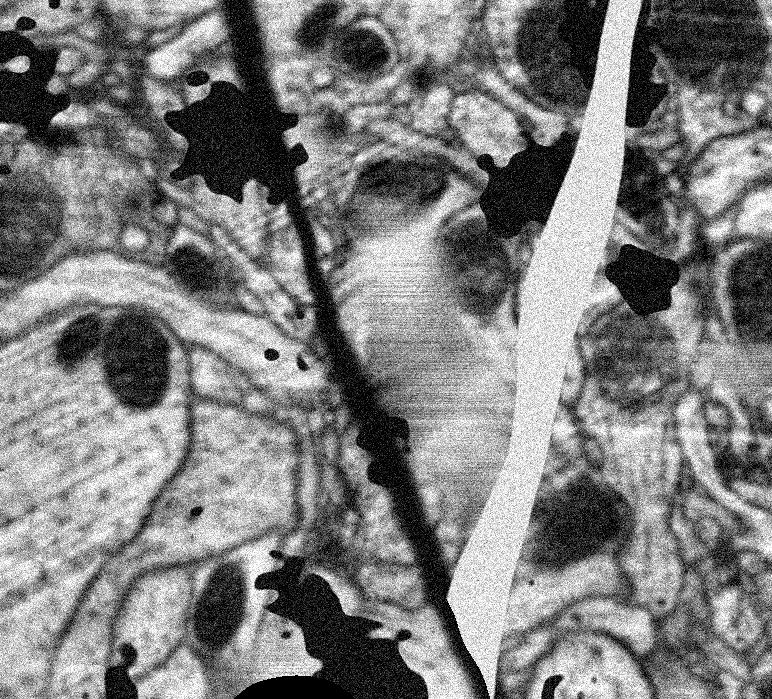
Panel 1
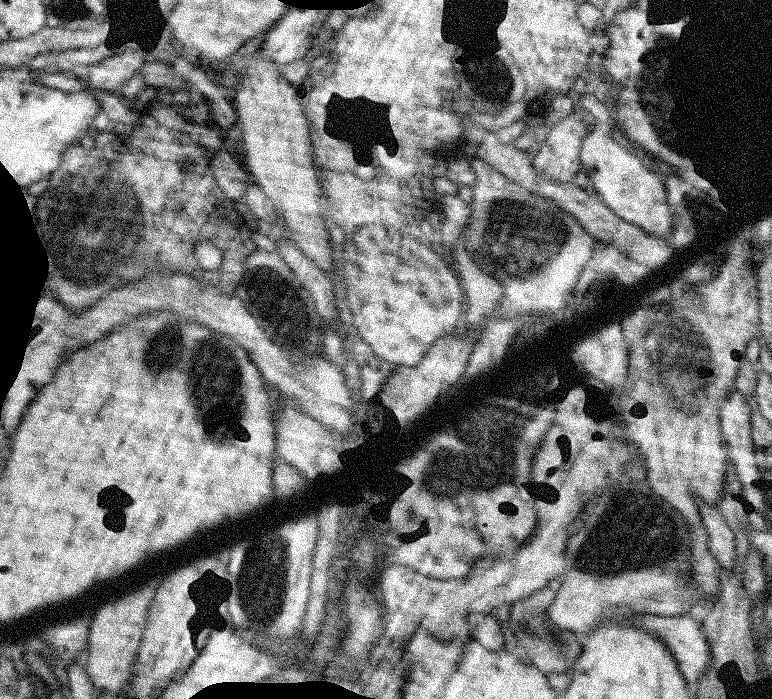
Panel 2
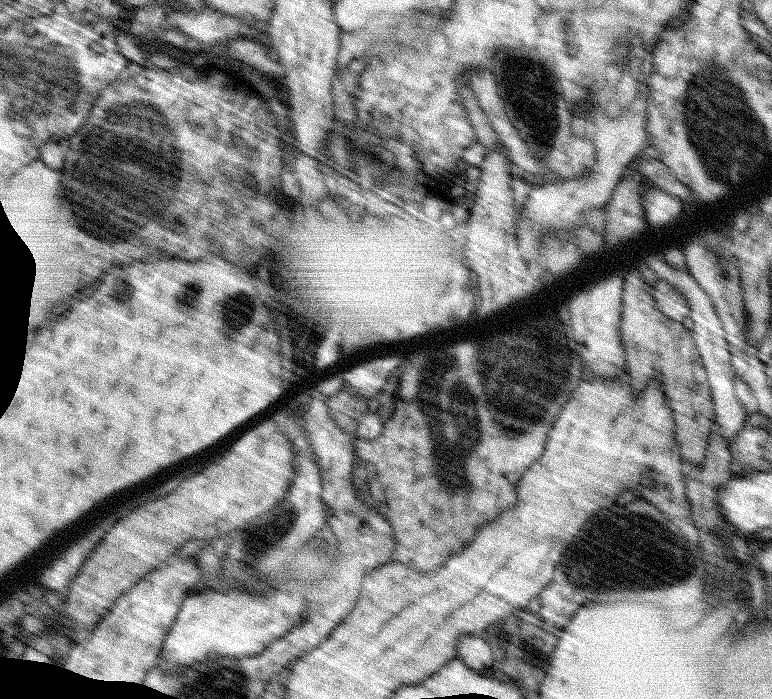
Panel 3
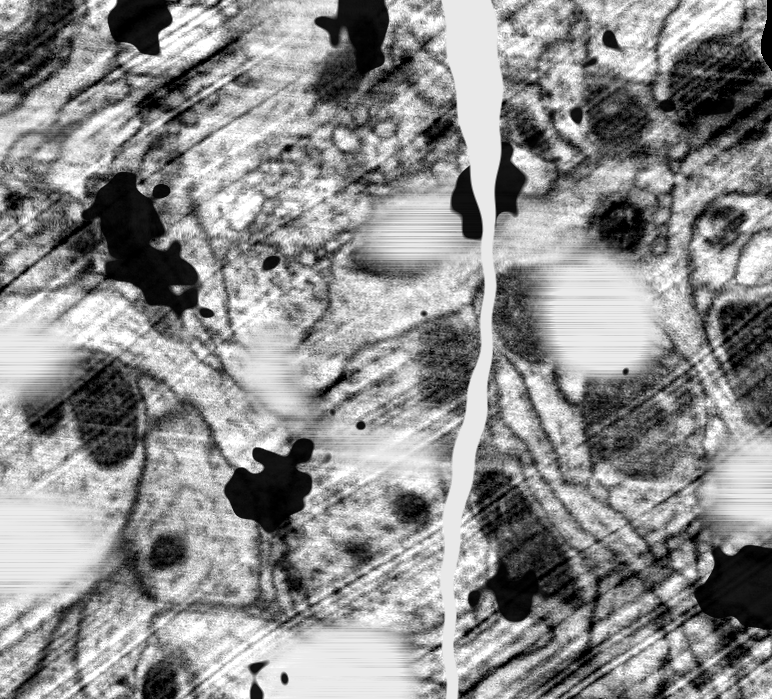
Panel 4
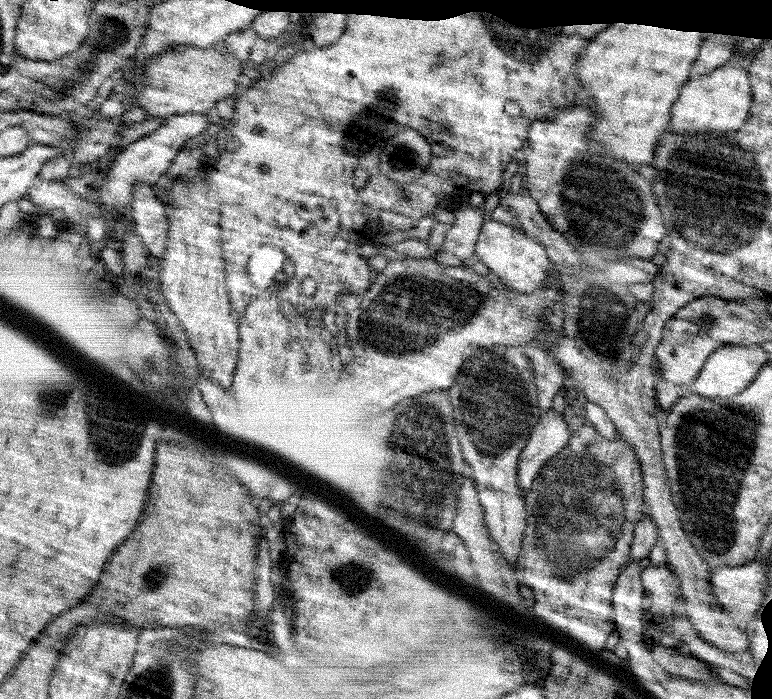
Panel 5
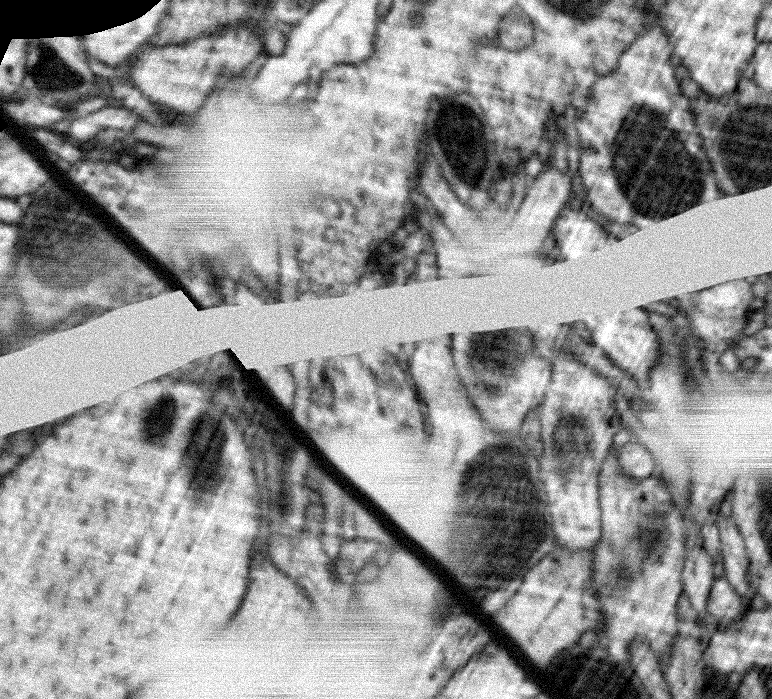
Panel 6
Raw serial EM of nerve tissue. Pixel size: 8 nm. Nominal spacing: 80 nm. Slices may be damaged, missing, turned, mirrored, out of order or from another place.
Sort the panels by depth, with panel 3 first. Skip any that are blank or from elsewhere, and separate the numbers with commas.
3, 6, 2, 1, 5, 4

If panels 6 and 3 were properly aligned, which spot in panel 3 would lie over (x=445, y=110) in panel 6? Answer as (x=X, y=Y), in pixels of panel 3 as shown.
(x=516, y=62)

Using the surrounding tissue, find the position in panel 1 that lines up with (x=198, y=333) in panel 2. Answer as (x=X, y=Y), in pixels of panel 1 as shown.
(x=122, y=310)

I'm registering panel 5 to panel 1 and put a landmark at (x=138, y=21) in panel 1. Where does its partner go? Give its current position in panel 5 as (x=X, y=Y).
(x=132, y=106)

